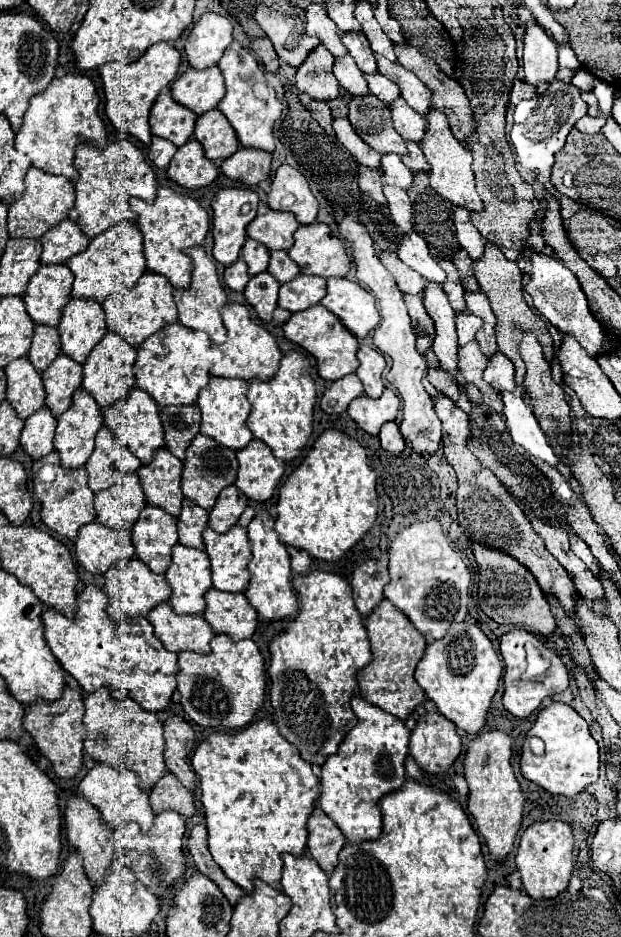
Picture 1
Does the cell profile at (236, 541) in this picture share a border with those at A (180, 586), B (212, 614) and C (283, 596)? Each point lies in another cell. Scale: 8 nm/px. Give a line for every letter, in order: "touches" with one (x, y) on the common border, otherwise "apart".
A: touches (210, 566)
B: touches (226, 590)
C: touches (249, 559)

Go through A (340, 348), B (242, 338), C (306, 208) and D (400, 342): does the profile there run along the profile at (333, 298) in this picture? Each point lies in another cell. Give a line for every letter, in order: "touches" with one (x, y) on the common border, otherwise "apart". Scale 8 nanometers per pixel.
A: touches (340, 320)
B: apart
C: apart
D: touches (374, 302)

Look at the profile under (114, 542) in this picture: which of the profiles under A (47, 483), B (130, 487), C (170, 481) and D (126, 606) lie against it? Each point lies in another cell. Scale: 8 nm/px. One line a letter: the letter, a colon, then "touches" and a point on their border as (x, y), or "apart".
A: touches (80, 526)
B: touches (108, 526)
C: apart
D: touches (117, 561)

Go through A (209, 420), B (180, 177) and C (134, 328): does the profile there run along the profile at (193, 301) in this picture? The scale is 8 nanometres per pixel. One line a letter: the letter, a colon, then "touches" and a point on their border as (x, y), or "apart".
A: apart
B: apart
C: touches (175, 303)

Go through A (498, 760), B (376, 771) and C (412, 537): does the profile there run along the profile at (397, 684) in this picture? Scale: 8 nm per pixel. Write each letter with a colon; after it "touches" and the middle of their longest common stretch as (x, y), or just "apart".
A: apart
B: touches (379, 706)
C: touches (407, 617)

